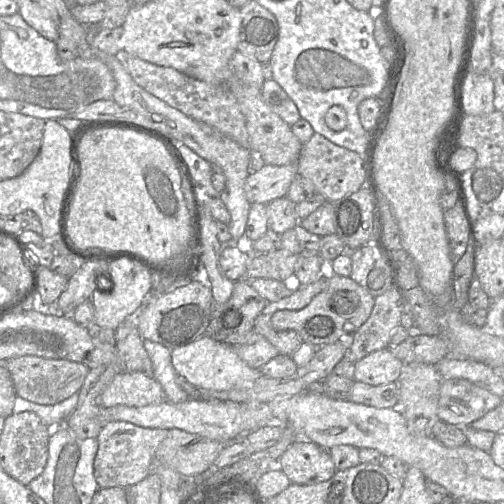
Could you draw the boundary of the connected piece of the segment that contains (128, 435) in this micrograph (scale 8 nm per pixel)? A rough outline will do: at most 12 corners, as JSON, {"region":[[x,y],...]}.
{"region":[[127,421],[97,437],[99,488],[128,489],[151,472],[166,429]]}

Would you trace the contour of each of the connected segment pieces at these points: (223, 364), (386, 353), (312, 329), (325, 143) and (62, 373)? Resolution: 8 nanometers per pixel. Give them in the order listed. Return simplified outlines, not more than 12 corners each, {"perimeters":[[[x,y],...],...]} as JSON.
{"perimeters":[[[205,334],[172,349],[177,374],[197,389],[252,387],[262,375]],[[386,347],[355,362],[350,375],[372,386],[397,382],[404,365]],[[333,274],[301,310],[279,310],[271,323],[316,347],[353,336],[375,297]],[[318,133],[297,172],[327,202],[365,183],[362,157]],[[7,359],[16,395],[41,405],[79,391],[81,362]]]}

